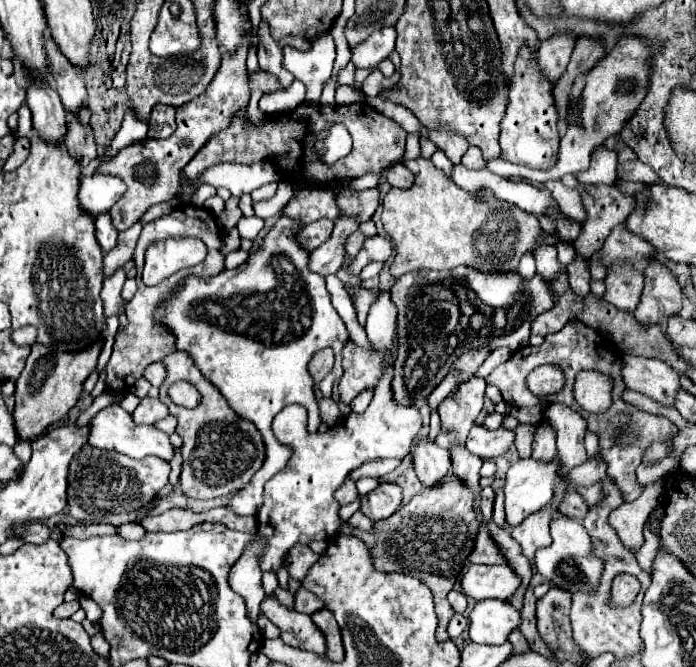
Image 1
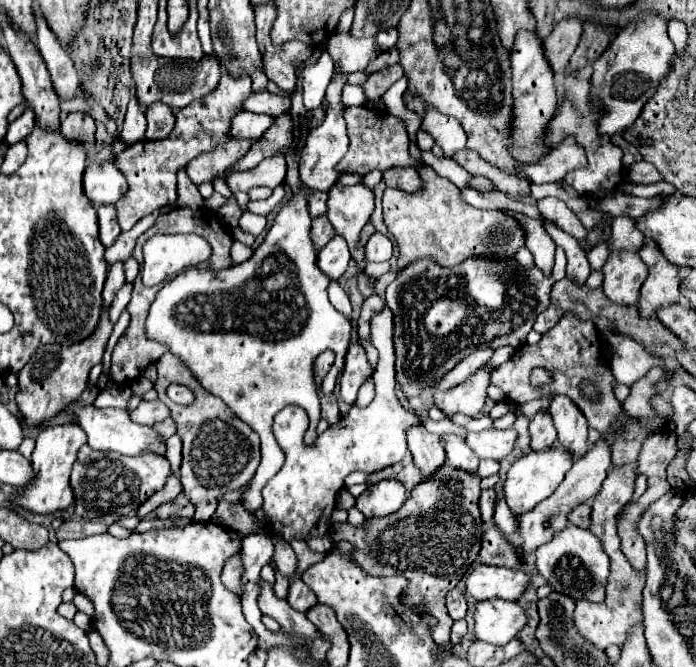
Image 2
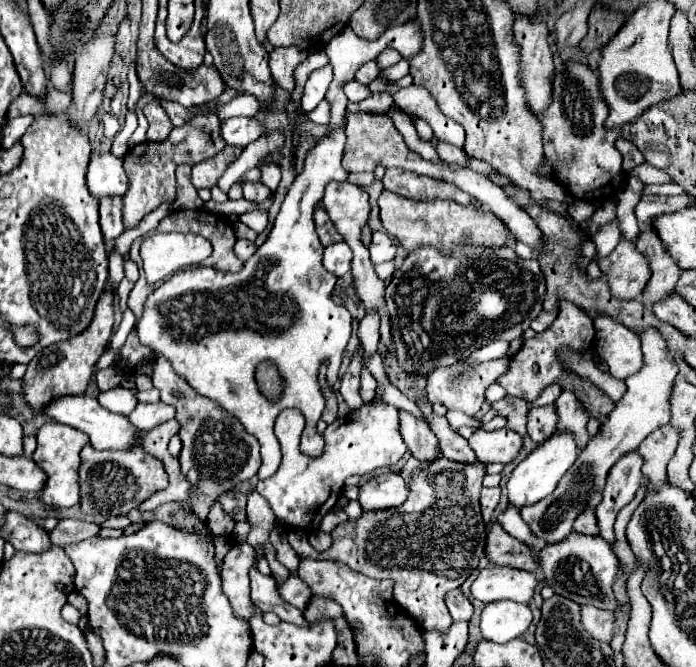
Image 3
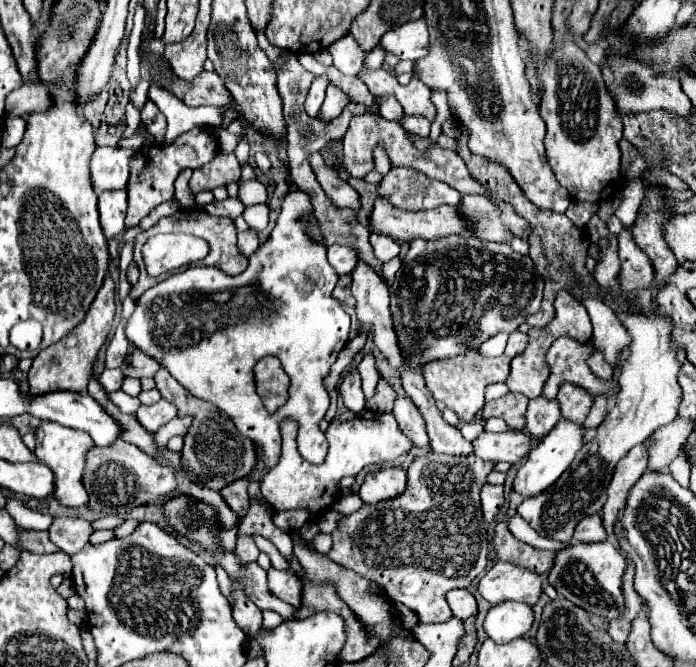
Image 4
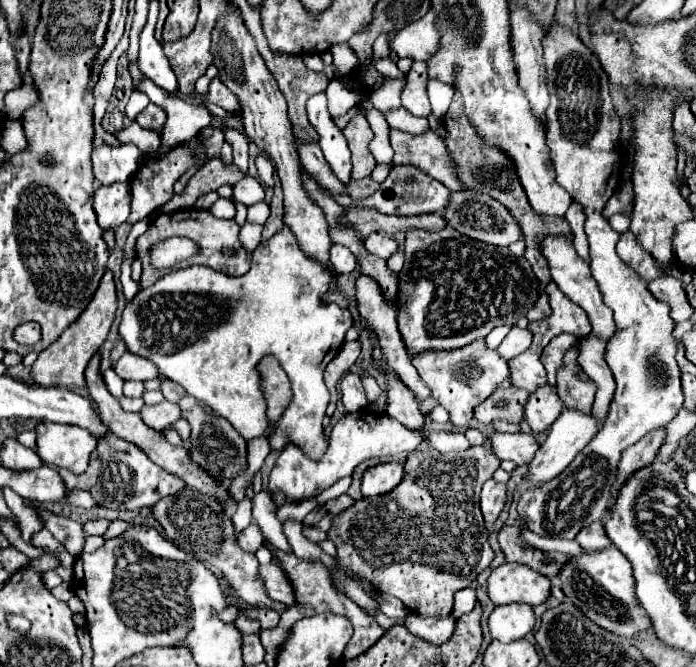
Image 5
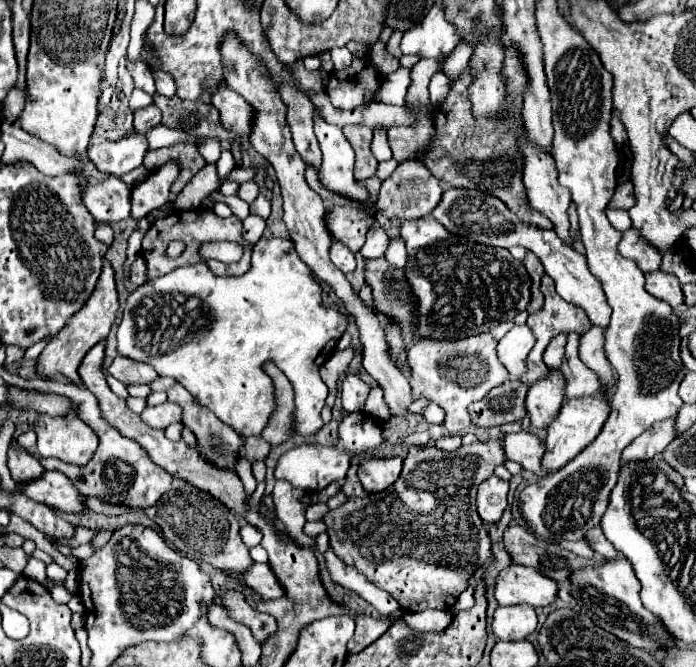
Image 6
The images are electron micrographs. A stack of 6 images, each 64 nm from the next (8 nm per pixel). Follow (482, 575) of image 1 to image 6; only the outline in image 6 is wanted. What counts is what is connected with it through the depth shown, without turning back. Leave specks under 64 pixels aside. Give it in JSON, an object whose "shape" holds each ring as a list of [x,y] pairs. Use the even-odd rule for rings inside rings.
{"shape":[[[512,564],[500,572],[494,594],[500,606],[530,604],[538,608],[554,604],[558,584],[534,568]]]}

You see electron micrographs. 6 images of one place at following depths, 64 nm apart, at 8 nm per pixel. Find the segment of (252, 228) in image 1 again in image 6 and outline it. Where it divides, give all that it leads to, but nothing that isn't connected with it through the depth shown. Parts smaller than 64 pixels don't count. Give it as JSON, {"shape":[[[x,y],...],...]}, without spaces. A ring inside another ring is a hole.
{"shape":[[[258,194],[258,198],[250,204],[250,212],[258,214],[260,218],[268,218],[270,216],[270,200],[264,194]]]}

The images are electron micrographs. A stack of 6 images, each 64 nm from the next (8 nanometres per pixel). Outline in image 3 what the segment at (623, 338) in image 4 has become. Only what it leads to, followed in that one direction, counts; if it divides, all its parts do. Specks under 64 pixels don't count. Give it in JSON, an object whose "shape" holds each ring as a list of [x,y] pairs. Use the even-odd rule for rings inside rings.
{"shape":[[[598,314],[594,316],[594,330],[594,348],[608,364],[614,378],[624,380],[624,376],[630,376],[640,368],[640,340],[636,340],[636,334],[630,328],[606,314]]]}

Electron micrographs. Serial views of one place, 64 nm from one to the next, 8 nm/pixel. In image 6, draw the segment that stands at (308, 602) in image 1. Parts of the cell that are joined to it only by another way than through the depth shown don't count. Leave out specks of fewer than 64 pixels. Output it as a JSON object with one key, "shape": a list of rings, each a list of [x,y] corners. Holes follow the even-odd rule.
{"shape":[[[252,564],[244,572],[240,572],[238,578],[244,586],[252,588],[254,592],[258,592],[266,600],[274,600],[274,598],[282,596],[282,588],[266,564]]]}

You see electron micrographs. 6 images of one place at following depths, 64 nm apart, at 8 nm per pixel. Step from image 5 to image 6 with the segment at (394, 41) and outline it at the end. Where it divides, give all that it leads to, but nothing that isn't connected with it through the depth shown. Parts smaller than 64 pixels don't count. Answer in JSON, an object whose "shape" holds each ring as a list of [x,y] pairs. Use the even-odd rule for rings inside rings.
{"shape":[[[434,5],[424,22],[402,38],[402,54],[418,54],[420,58],[438,58],[450,54],[460,44],[458,30],[446,20],[444,10]]]}

